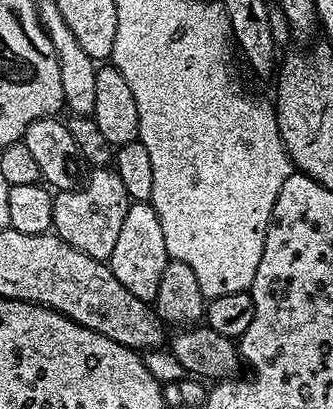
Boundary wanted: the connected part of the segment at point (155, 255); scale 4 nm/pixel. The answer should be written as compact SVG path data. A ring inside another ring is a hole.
M130 201L127 208L127 216L123 216L123 228L111 251L107 263L109 271L139 300L153 303L159 292L159 279L163 277L163 268L171 261L167 252L167 240L163 240L163 224L159 224L159 216L155 212L152 201L134 202Z

